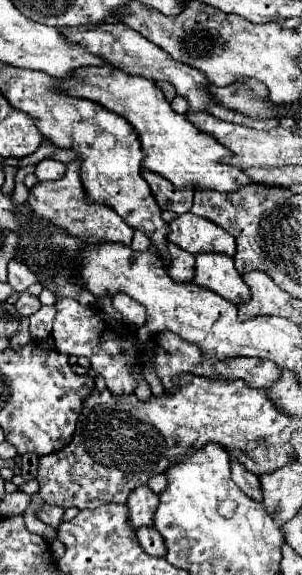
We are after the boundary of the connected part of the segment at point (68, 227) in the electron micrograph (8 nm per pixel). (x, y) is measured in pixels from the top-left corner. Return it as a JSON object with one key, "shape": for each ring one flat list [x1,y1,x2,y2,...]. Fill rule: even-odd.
{"shape":[[75,160,65,176,61,180,53,180,53,182,37,182,33,188,31,188,31,194,27,198,27,204,31,206,33,214,55,224,57,228,65,230,67,234,75,236,75,238,81,238,85,240,87,244,95,242,97,244,103,244,103,242,119,242,119,244,125,244,129,246,131,244,131,238,133,238,133,230,109,208,109,206,103,206,103,204,89,204,85,200,85,190,83,190,83,184,81,184,81,176,79,176,79,160]]}

